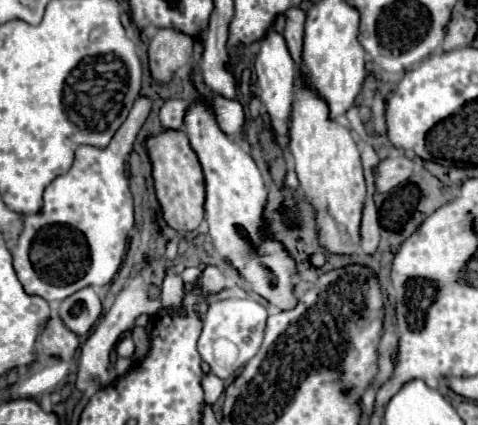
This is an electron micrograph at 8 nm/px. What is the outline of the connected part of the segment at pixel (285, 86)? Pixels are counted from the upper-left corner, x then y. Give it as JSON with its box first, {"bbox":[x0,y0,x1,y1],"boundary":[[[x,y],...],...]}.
{"bbox":[256,29,296,145],"boundary":[[[270,29],[266,37],[260,41],[262,49],[256,57],[256,77],[258,77],[258,87],[260,87],[260,100],[264,101],[266,111],[270,118],[271,125],[276,129],[276,139],[280,145],[288,143],[286,131],[288,131],[288,121],[290,121],[290,109],[292,109],[292,99],[294,99],[294,77],[296,77],[296,65],[288,53],[286,41],[280,33]]]}

